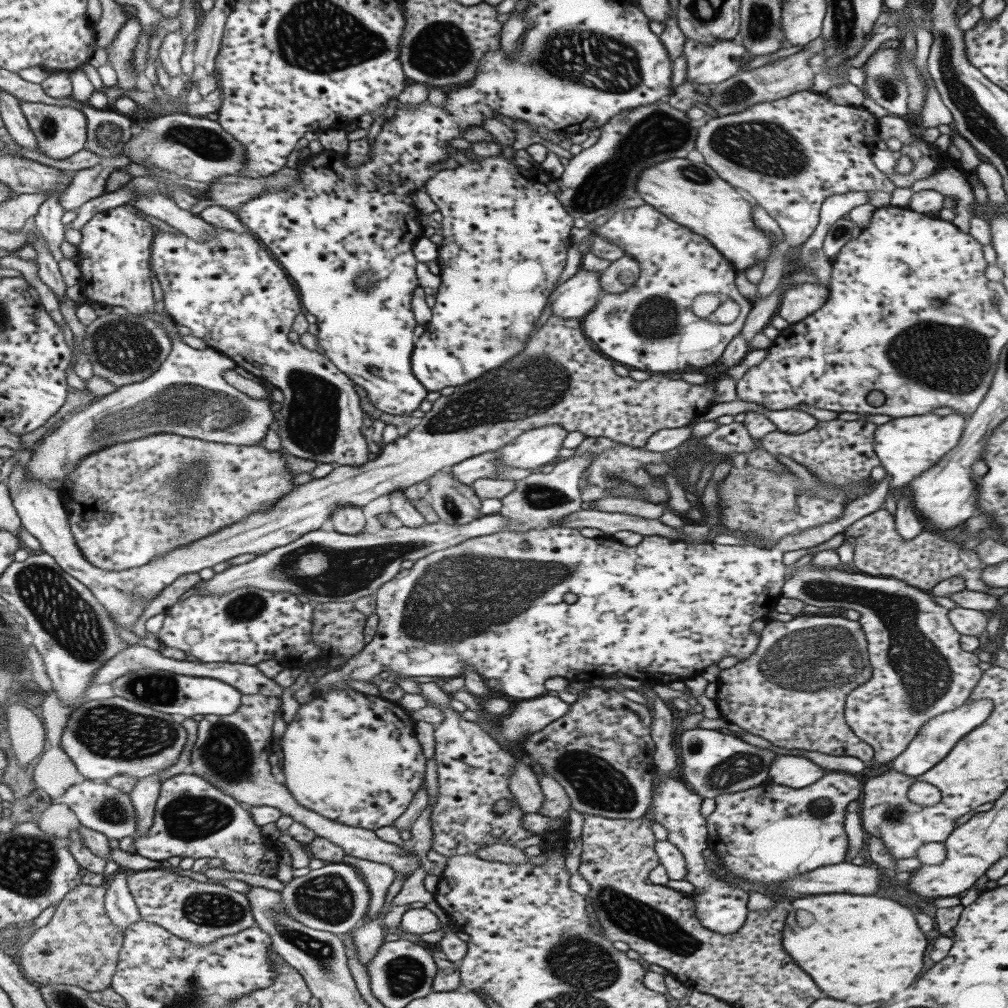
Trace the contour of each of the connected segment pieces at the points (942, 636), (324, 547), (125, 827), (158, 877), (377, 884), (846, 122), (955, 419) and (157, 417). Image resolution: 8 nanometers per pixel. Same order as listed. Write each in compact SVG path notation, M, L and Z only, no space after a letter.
M807 564L791 573L790 580L785 581L780 589L781 597L797 599L805 604L809 604L809 606L817 606L817 608L836 606L845 608L846 610L855 610L855 612L859 612L859 623L864 634L864 639L866 640L866 651L871 667L871 676L863 684L860 684L846 694L844 702L844 721L859 740L862 740L872 748L873 756L870 763L873 763L873 766L887 764L887 762L891 762L898 756L900 752L903 752L906 749L906 746L911 742L911 739L916 735L919 728L926 724L930 718L935 716L939 717L939 715L953 711L953 709L961 706L969 696L971 690L973 690L975 683L979 680L979 677L983 672L977 667L979 661L977 660L976 652L967 652L960 647L960 634L951 626L950 620L947 618L948 609L937 605L929 592L915 588L910 584L901 582L901 580L890 577L873 577L865 575L864 573L847 573L835 569L813 567L810 566L810 564Z
M499 514L483 515L464 525L426 523L409 528L387 529L382 526L369 534L339 534L335 531L313 530L297 540L257 555L250 562L231 566L209 580L196 583L196 594L225 594L235 588L254 586L271 592L290 592L308 602L353 602L356 598L373 595L385 582L397 575L400 563L459 544L468 538L505 531L508 520Z
M83 779L79 784L73 784L61 795L52 799L54 804L64 804L77 817L81 827L104 834L108 839L125 838L135 832L136 816L128 793L104 783Z
M152 868L129 872L127 888L141 921L155 924L191 945L207 945L254 925L246 896L220 884L197 882L171 871Z
M345 854L343 855L342 863L351 865L361 872L362 881L366 884L370 892L365 917L357 923L355 929L351 929L351 931L355 931L357 928L361 928L361 924L365 924L370 919L374 919L377 913L380 912L383 907L385 892L389 884L394 881L396 872L388 864L361 860Z
M799 91L790 96L778 98L777 100L752 104L742 111L740 110L738 113L726 114L713 118L709 117L709 119L701 121L694 142L694 148L703 157L703 164L712 168L714 173L721 178L721 180L724 180L727 184L735 187L740 192L747 194L751 201L757 203L773 220L775 220L775 223L782 231L782 240L785 247L791 246L797 248L799 244L804 243L805 240L807 240L807 237L815 231L818 224L818 210L820 209L823 199L827 198L827 196L831 196L832 194L843 194L853 190L894 193L894 184L888 179L887 175L884 175L884 172L875 168L875 165L872 164L872 160L870 159L870 153L874 149L873 144L878 135L879 129L877 119L862 106L841 106L839 104L833 104L824 94Z
M955 412L945 416L925 413L892 418L877 426L873 433L871 448L873 448L873 454L877 456L880 466L891 476L884 500L927 469L931 469L943 455L957 445L966 421L965 417L961 413Z
M166 312L162 315L155 313L155 319L161 322L172 338L165 360L147 378L117 387L115 391L93 399L85 408L64 417L55 427L55 433L48 433L40 441L27 462L27 472L33 480L49 486L51 481L64 481L65 477L79 466L79 460L83 460L83 456L107 446L153 436L153 433L173 433L205 442L245 447L257 446L264 442L265 433L274 426L277 418L270 409L270 399L253 398L235 390L227 384L222 375L236 366L228 356L207 346L202 350L193 349L180 341L176 325Z

